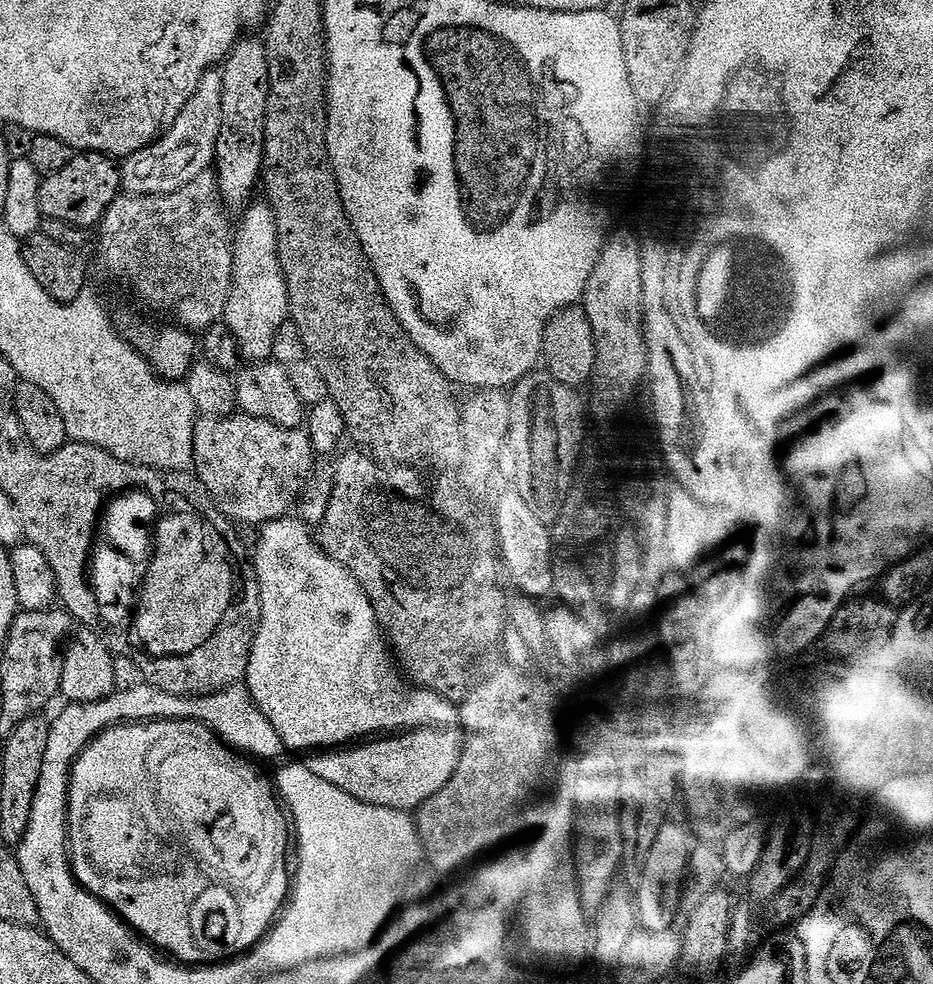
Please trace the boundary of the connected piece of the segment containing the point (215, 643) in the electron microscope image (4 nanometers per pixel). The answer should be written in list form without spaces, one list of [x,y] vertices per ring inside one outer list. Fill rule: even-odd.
[[[259,587],[255,592],[248,592],[248,596],[244,596],[244,604],[240,604],[240,608],[236,608],[236,612],[232,612],[232,616],[224,620],[220,636],[216,636],[216,640],[212,640],[208,648],[200,648],[200,652],[196,652],[196,656],[188,656],[188,660],[168,660],[168,664],[164,664],[164,660],[160,660],[160,664],[148,664],[148,660],[144,660],[143,668],[138,670],[139,675],[143,676],[148,672],[144,680],[153,688],[172,688],[169,693],[171,696],[215,696],[212,688],[217,692],[227,692],[247,677],[250,654],[256,637],[252,628],[260,628]]]

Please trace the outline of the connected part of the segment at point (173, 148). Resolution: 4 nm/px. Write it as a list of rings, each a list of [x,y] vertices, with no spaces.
[[[209,70],[200,79],[196,93],[188,99],[186,106],[182,106],[182,110],[171,128],[160,139],[155,140],[151,146],[138,150],[133,156],[129,156],[123,161],[123,191],[134,196],[165,196],[166,194],[174,194],[178,190],[182,190],[182,186],[190,186],[190,182],[200,179],[213,167],[216,159],[216,143],[221,122],[222,78],[219,71]]]

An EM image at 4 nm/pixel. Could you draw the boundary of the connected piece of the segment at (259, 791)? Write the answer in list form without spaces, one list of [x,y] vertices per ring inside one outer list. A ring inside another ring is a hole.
[[[173,718],[170,720],[153,720],[151,722],[128,722],[123,726],[113,726],[100,733],[91,744],[85,748],[84,752],[76,760],[76,764],[72,768],[72,784],[68,787],[68,850],[70,853],[70,863],[72,865],[72,875],[75,878],[102,878],[102,882],[116,882],[116,905],[111,911],[115,913],[121,921],[124,920],[132,928],[137,928],[146,939],[152,944],[157,944],[164,952],[169,952],[173,961],[179,962],[184,966],[213,966],[219,965],[221,962],[227,962],[233,958],[239,957],[241,954],[247,953],[256,947],[265,936],[268,935],[273,927],[274,921],[281,915],[282,909],[285,907],[286,901],[290,896],[290,860],[288,864],[288,848],[290,852],[290,824],[280,813],[280,808],[276,805],[278,801],[277,793],[274,791],[273,785],[268,784],[260,777],[260,772],[251,764],[251,759],[245,758],[239,751],[233,750],[229,745],[225,744],[207,724],[202,724],[198,720],[182,720]],[[172,836],[176,836],[178,840],[188,838],[188,840],[200,840],[200,842],[178,842],[178,846],[186,846],[184,848],[184,858],[174,858],[174,856],[182,856],[180,852],[174,852],[172,848]]]

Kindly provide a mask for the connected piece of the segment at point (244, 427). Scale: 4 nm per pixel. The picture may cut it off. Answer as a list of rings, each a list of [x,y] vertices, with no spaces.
[[[241,415],[240,429],[232,432],[228,422],[201,419],[196,426],[194,438],[194,472],[200,475],[208,492],[220,503],[220,508],[232,520],[240,524],[263,526],[272,520],[283,520],[288,512],[297,507],[302,489],[313,471],[314,453],[307,431],[280,428],[265,420],[253,420],[251,416]]]

